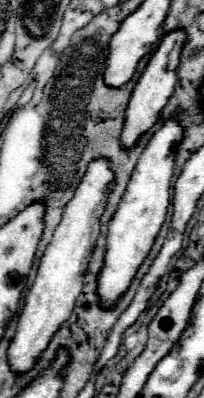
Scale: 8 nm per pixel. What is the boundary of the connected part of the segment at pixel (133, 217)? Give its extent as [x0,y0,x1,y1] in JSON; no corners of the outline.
[97,120,183,308]

